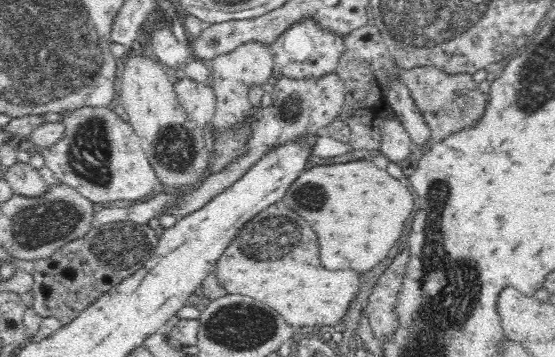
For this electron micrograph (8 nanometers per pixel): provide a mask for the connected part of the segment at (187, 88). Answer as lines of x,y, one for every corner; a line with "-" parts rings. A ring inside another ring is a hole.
189,77
175,80
173,83
177,100
194,121
194,125
207,130
216,111
216,96
213,88

